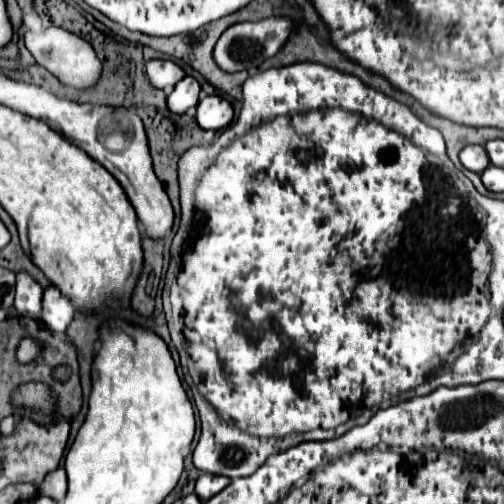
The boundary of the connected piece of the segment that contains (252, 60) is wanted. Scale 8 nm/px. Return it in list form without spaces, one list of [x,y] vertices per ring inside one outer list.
[[[269,17],[269,19],[261,19],[257,23],[235,23],[219,37],[219,41],[213,49],[213,59],[227,73],[257,67],[265,59],[273,57],[285,45],[285,41],[289,39],[289,33],[291,33],[293,27],[295,27],[293,21],[283,19],[283,17]]]

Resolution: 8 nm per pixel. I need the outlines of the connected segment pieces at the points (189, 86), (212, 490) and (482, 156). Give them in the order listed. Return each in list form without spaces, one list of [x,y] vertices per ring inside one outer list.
[[[193,77],[181,79],[173,93],[167,97],[167,107],[171,113],[185,113],[189,107],[195,107],[199,101],[199,83]]]
[[[201,473],[199,479],[197,479],[197,483],[195,483],[195,493],[205,503],[213,495],[217,495],[221,489],[225,489],[229,483],[231,483],[229,477],[213,475],[213,473]]]
[[[467,145],[461,153],[459,153],[459,159],[463,163],[463,167],[467,167],[469,171],[475,171],[475,173],[483,173],[487,167],[489,167],[489,155],[485,151],[485,147],[481,145]]]

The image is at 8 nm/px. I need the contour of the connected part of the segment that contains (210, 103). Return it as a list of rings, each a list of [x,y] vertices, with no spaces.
[[[209,95],[197,105],[197,123],[201,129],[225,129],[233,121],[233,107],[219,95]]]

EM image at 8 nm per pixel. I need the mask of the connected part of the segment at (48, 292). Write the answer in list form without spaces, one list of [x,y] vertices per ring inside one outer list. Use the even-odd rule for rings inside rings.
[[[55,285],[45,287],[41,301],[41,317],[53,331],[65,331],[73,319],[73,303]]]

